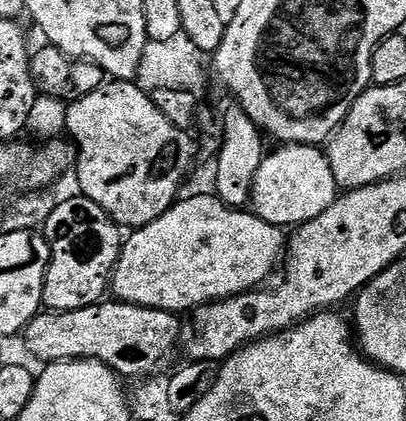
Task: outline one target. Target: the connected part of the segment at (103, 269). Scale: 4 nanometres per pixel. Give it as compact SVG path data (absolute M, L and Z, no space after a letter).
M76 197L58 201L43 224L45 241L49 244L49 267L41 300L49 312L87 308L102 301L110 289L113 270L121 255L122 227L90 198Z

